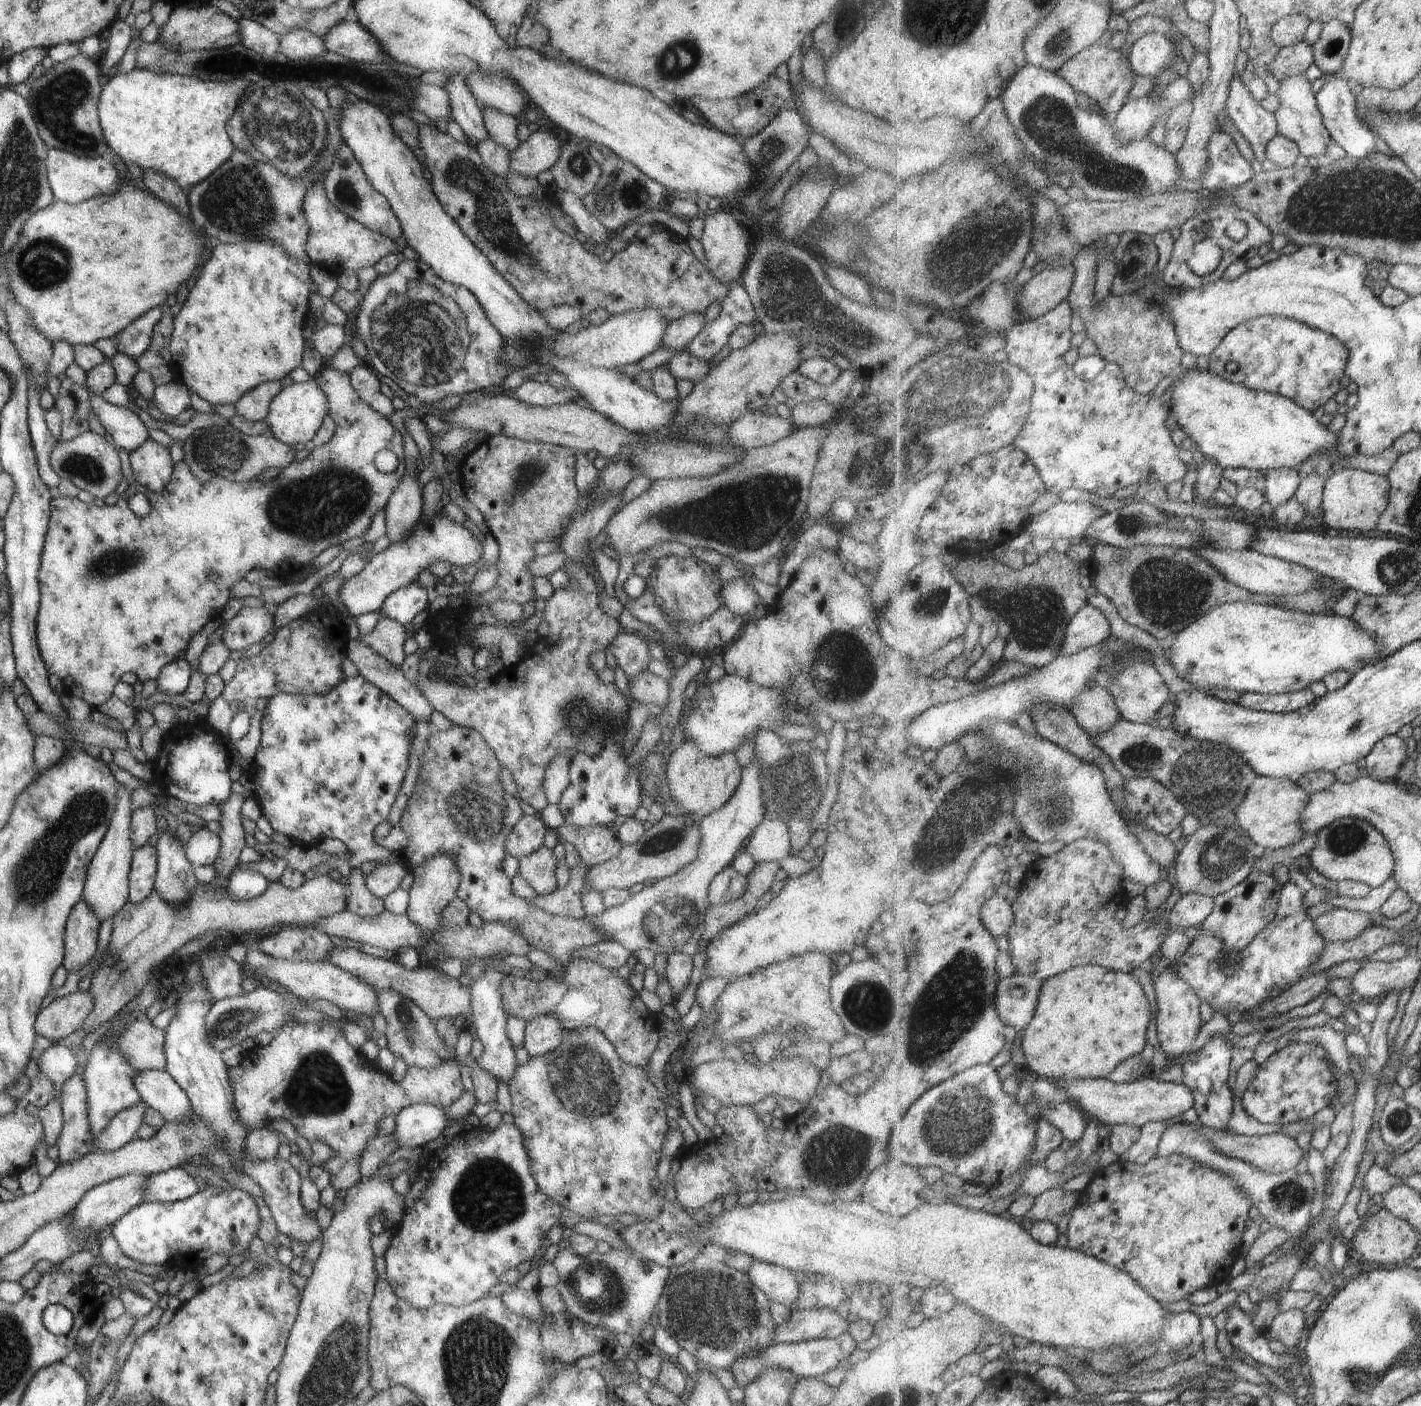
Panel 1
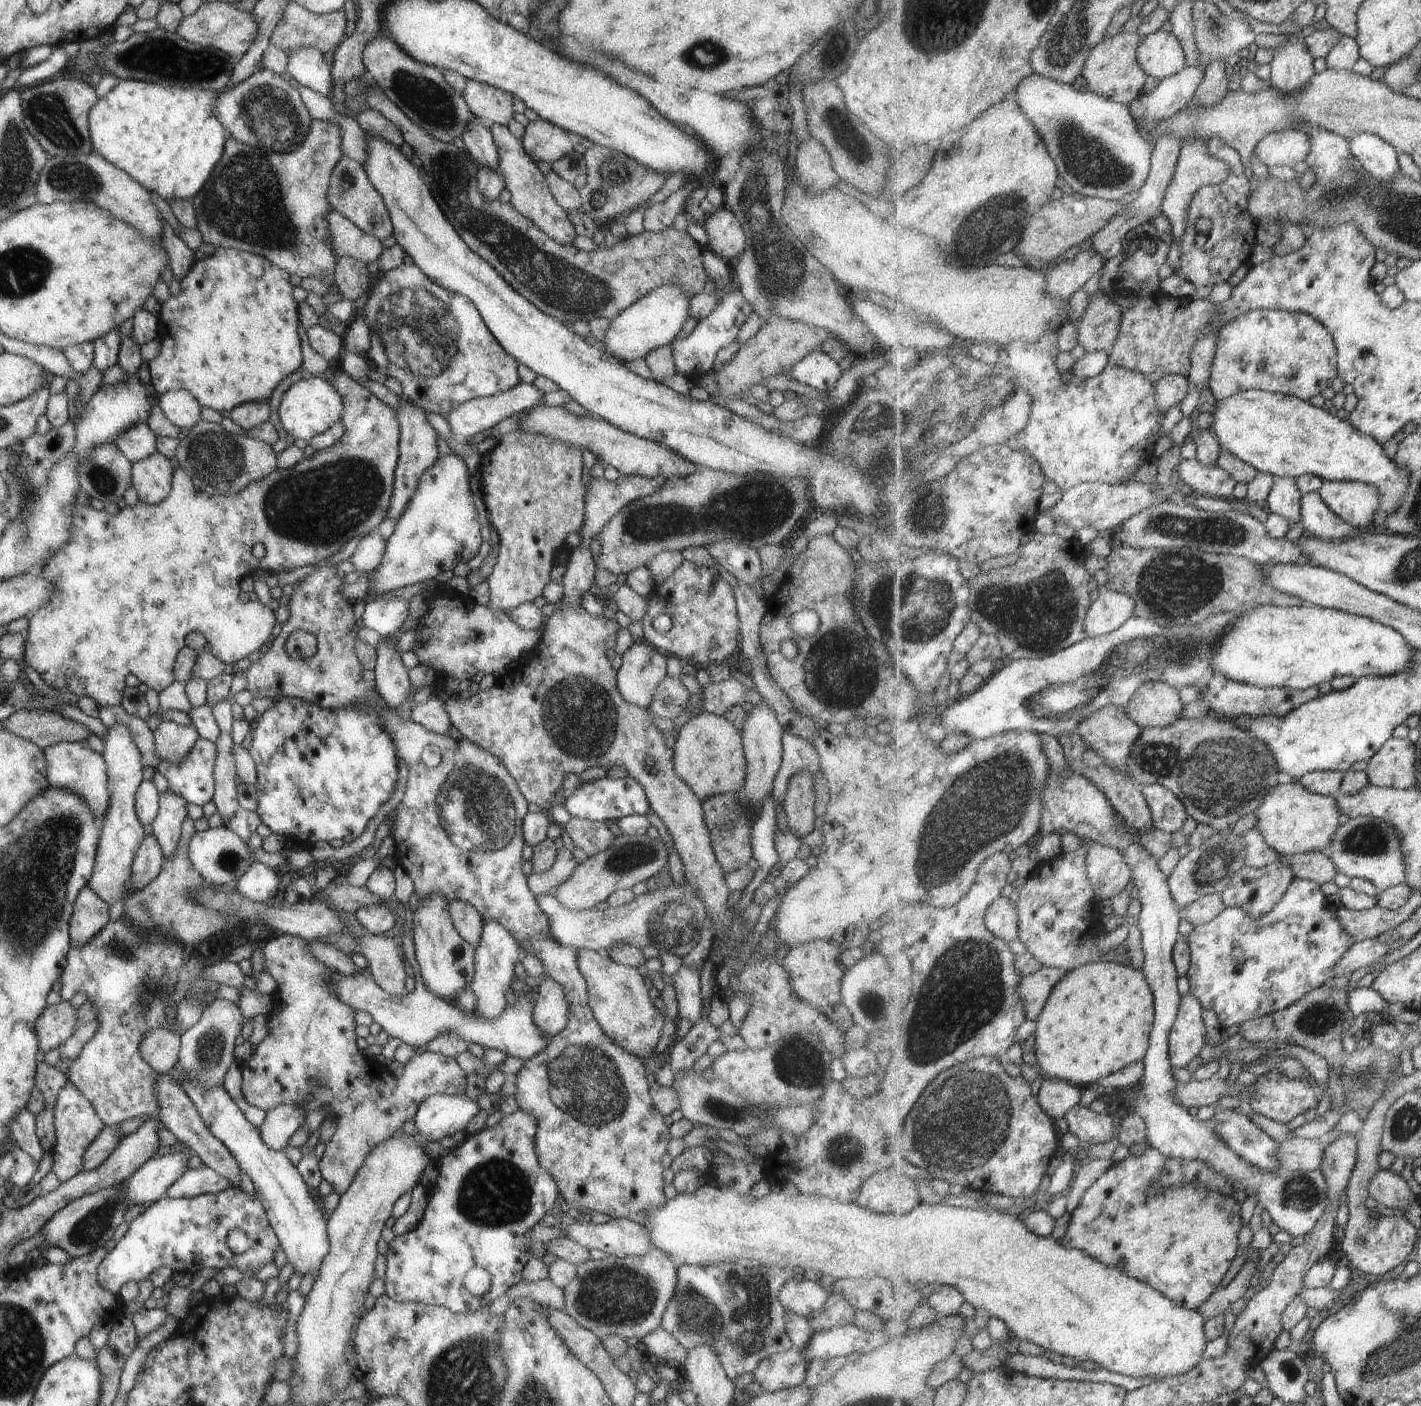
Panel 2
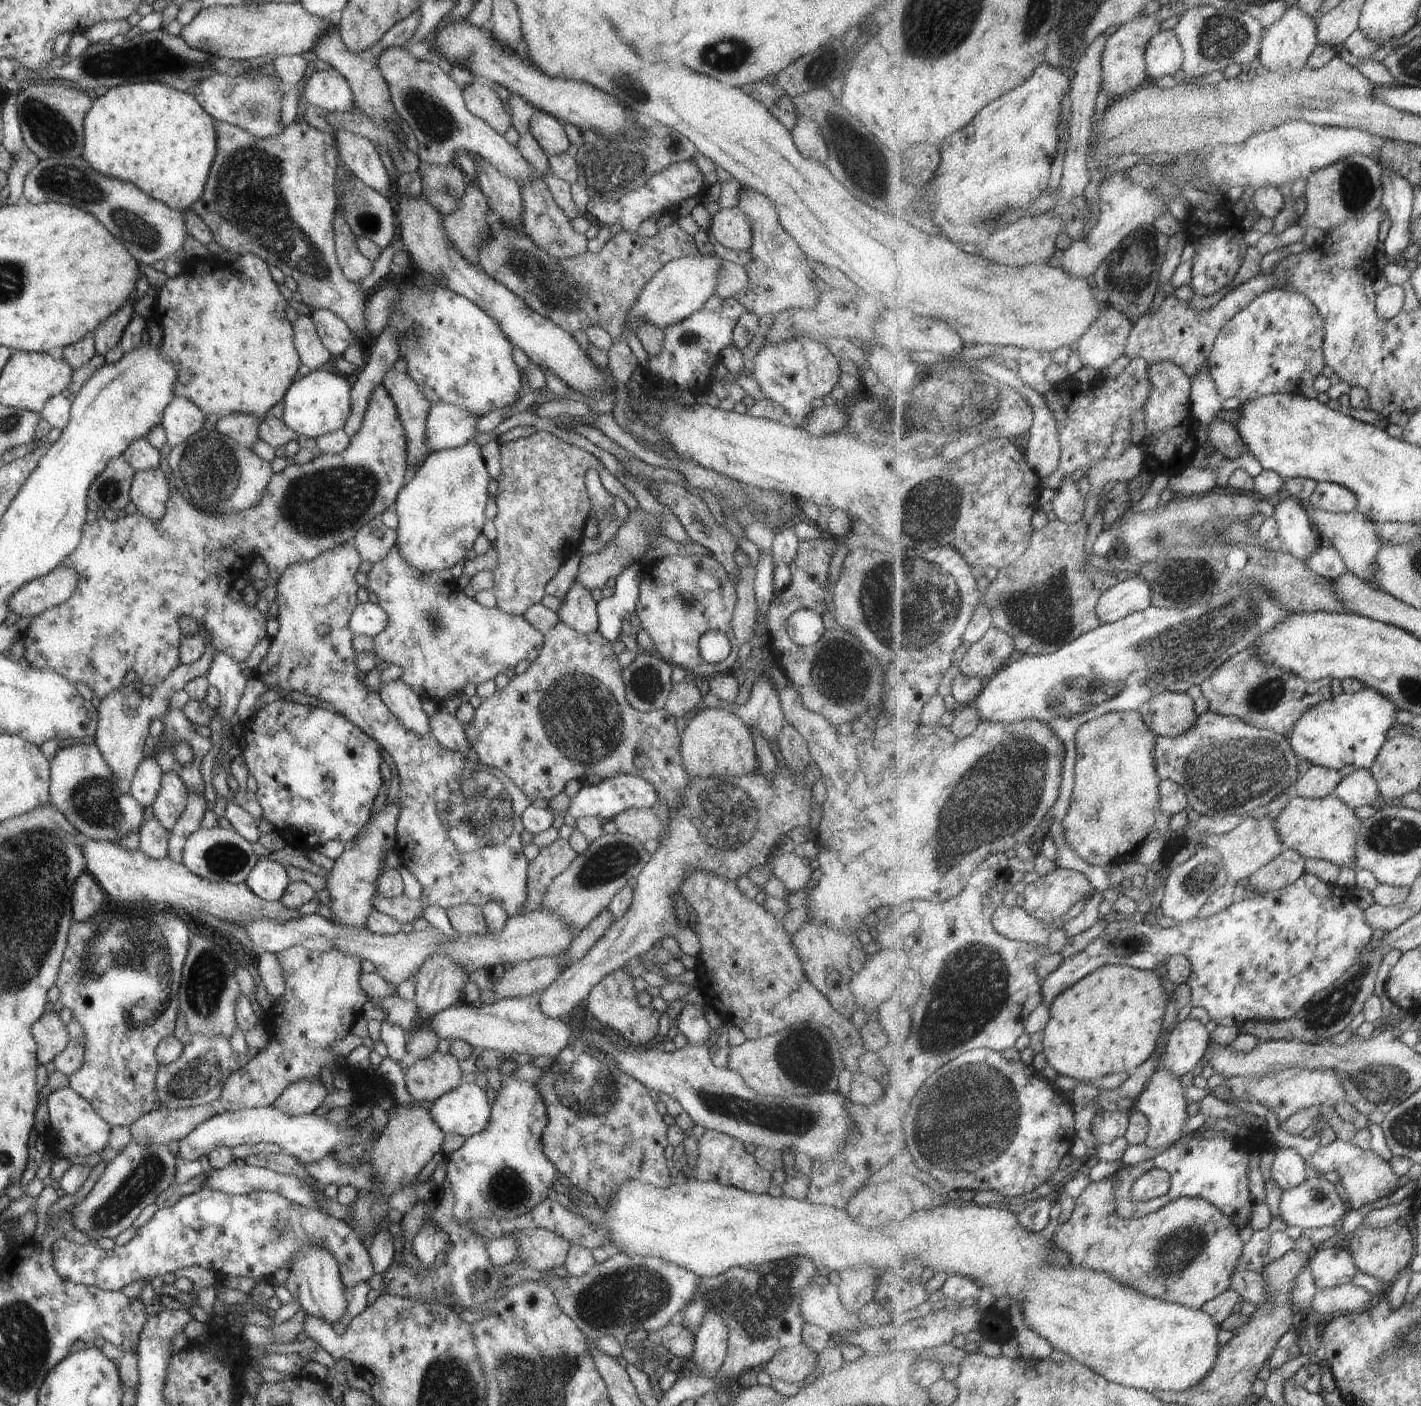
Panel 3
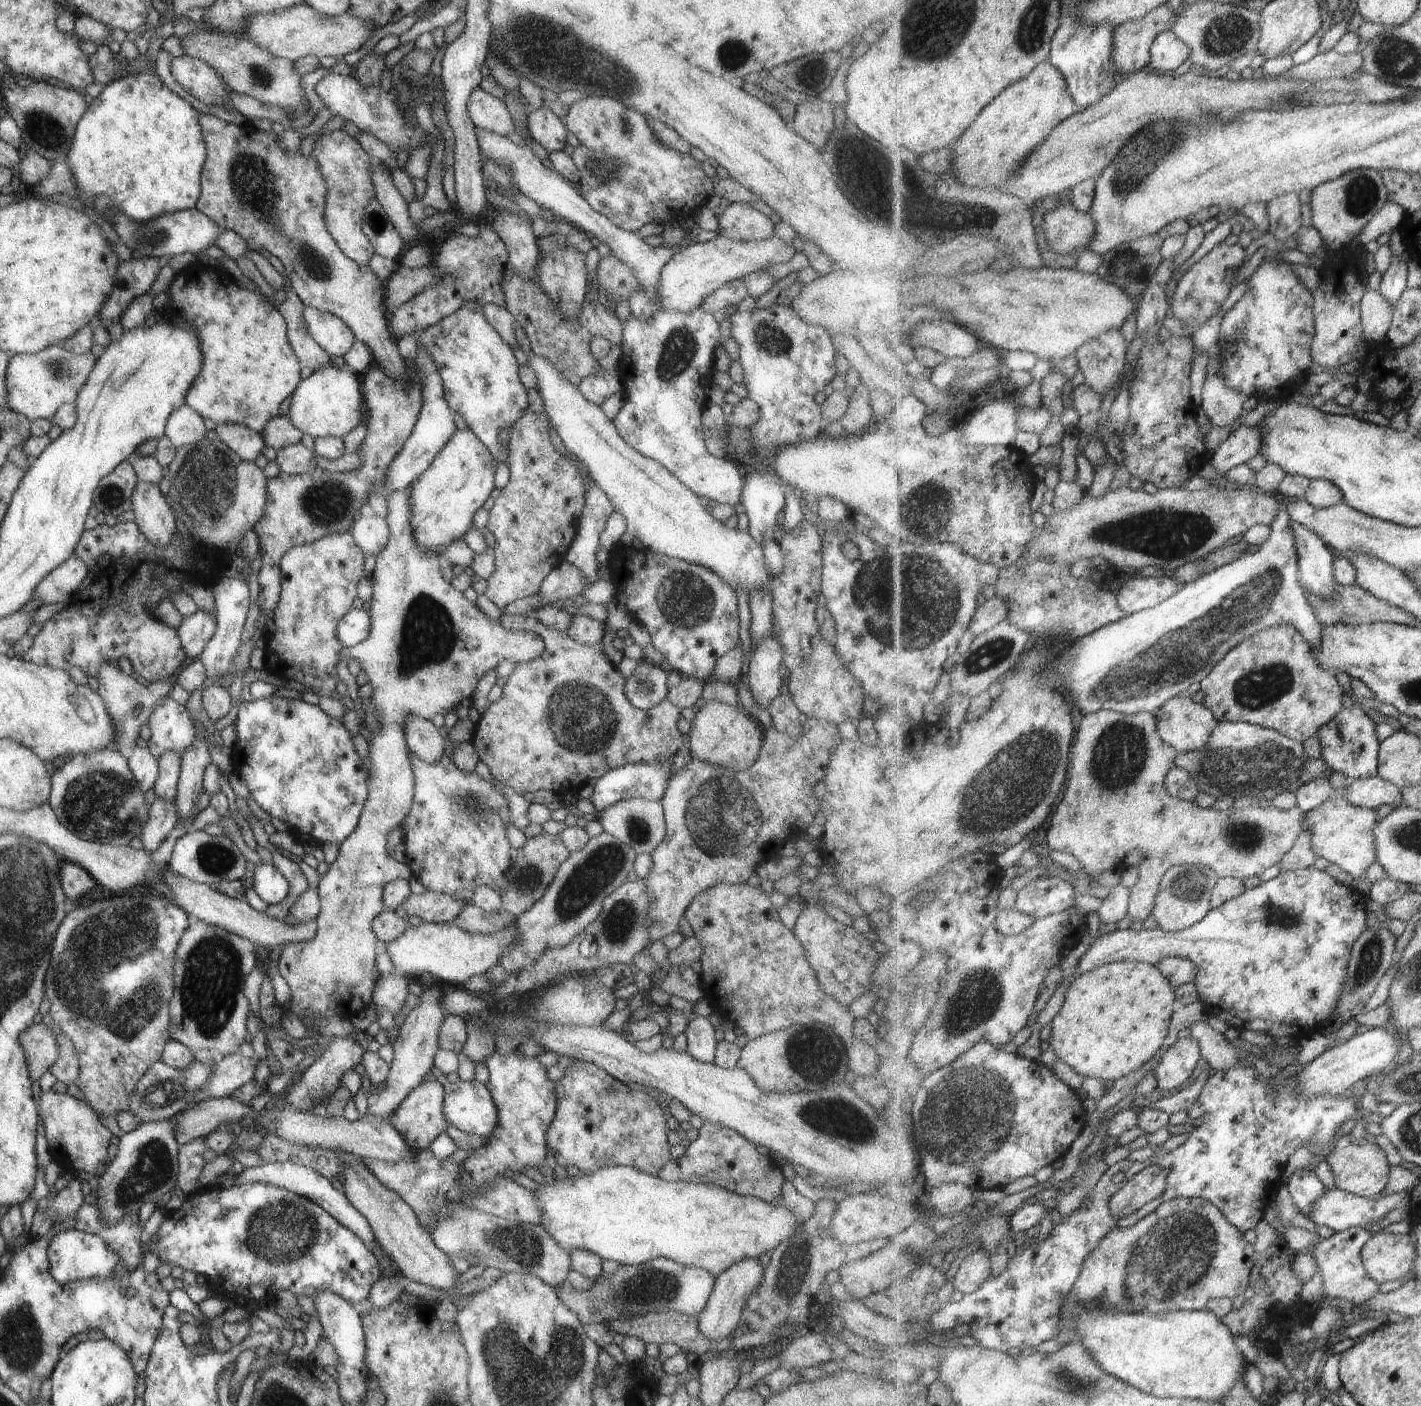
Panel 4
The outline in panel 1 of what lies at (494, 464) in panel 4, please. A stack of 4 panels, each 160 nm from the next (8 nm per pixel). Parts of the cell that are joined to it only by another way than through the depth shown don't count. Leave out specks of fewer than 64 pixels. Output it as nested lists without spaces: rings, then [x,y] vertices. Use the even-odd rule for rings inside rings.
[[[439,504],[433,520],[429,520],[427,524],[422,524],[419,520],[407,537],[397,543],[389,543],[381,552],[373,553],[357,574],[343,581],[338,588],[338,596],[352,618],[355,619],[365,612],[379,612],[390,592],[409,585],[418,572],[428,570],[429,564],[435,560],[445,560],[451,565],[469,566],[480,559],[483,544],[461,523],[457,524],[445,517],[440,512],[441,507]]]

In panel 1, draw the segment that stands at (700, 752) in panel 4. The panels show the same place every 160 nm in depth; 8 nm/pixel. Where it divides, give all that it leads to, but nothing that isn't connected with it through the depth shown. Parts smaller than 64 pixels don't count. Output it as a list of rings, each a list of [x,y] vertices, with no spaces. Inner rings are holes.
[[[685,739],[669,755],[667,763],[664,764],[664,775],[671,798],[685,813],[700,820],[727,802],[739,784],[741,769],[733,753],[724,752],[719,756],[707,756],[700,753],[691,741]]]

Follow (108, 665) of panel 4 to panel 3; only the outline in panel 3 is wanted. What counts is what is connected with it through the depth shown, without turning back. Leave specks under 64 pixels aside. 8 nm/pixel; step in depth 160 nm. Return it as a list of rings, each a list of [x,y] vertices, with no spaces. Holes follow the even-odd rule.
[[[207,643],[203,654],[191,664],[177,665],[152,689],[150,698],[143,697],[132,686],[120,686],[118,689],[108,693],[106,697],[101,698],[100,704],[96,708],[98,715],[94,732],[94,745],[99,749],[105,764],[111,769],[112,774],[116,776],[116,787],[121,792],[128,792],[136,766],[144,758],[143,746],[145,746],[145,737],[148,734],[150,722],[159,718],[167,710],[168,700],[176,690],[181,689],[189,679],[206,674],[214,651],[210,643]]]

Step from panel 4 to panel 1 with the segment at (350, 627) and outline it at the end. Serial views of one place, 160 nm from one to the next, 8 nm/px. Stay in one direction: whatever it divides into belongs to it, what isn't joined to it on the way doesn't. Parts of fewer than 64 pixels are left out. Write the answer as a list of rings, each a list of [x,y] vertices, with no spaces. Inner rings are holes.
[[[415,579],[409,585],[390,592],[380,606],[379,615],[395,619],[402,627],[421,612],[427,611],[430,595]]]

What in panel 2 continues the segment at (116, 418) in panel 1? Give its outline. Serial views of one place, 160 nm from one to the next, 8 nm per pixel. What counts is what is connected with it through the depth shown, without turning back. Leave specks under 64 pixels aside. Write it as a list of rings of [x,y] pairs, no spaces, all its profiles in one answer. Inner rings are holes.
[[[135,423],[126,428],[113,443],[132,463],[155,451],[155,438],[145,423]]]

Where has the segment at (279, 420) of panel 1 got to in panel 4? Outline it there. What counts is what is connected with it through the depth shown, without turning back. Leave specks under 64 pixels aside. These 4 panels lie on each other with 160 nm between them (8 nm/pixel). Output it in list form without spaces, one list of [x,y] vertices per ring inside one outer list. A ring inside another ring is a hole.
[[[327,364],[315,369],[309,376],[300,379],[290,395],[290,409],[287,416],[290,417],[291,424],[303,434],[307,433],[313,438],[342,437],[358,425],[359,421],[365,419],[357,375],[347,371],[345,367]]]

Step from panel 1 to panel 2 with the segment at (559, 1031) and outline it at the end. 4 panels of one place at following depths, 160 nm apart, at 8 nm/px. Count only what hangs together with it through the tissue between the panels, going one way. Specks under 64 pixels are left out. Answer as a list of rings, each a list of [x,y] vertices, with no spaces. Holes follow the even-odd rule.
[[[545,974],[539,978],[532,1017],[537,1028],[550,1041],[566,1025],[569,1003],[559,983]]]

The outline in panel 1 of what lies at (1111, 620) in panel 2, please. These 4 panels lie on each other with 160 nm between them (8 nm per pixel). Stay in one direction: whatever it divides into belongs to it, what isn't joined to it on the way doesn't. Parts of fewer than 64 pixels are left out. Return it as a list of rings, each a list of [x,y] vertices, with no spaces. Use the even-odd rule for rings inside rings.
[[[1087,603],[1071,619],[1065,640],[1062,642],[1060,655],[1074,655],[1099,643],[1103,644],[1111,636],[1109,620],[1103,616],[1101,610]]]

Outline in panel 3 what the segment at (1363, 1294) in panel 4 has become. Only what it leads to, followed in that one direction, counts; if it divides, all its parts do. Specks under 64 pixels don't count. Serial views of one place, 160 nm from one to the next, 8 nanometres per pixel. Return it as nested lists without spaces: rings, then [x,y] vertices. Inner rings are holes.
[[[1338,1247],[1318,1251],[1312,1257],[1310,1269],[1319,1289],[1350,1284],[1355,1274],[1360,1272],[1350,1251]]]

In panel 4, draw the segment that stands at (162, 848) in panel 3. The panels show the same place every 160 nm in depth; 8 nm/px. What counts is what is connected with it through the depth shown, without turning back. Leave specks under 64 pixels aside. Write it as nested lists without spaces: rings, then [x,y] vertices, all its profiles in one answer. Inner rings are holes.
[[[156,797],[149,806],[147,820],[141,827],[139,839],[142,848],[153,854],[176,823],[174,800],[170,803]]]

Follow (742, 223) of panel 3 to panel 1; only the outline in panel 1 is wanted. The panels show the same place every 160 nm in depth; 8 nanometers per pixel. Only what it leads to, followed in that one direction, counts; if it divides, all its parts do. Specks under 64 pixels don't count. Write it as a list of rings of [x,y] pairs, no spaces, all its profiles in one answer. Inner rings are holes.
[[[708,212],[704,218],[702,235],[699,239],[704,248],[704,267],[709,274],[719,282],[737,282],[741,273],[745,272],[744,266],[749,258],[749,248],[747,248],[748,231],[741,230],[737,221],[727,212]]]

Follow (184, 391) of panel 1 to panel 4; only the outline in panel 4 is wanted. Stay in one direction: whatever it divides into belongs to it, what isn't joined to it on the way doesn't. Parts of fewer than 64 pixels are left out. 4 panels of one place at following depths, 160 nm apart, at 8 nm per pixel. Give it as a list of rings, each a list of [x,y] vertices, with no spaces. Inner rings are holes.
[[[185,402],[175,407],[166,418],[164,436],[175,448],[195,444],[205,432],[202,416]]]

